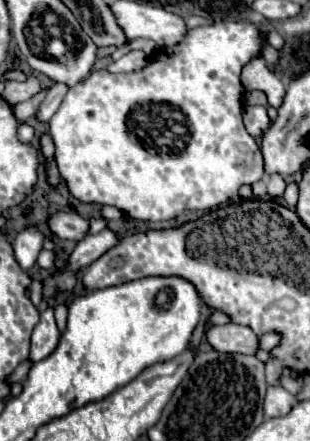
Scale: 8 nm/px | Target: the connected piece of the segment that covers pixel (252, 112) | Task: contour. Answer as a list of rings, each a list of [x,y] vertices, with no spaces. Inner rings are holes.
[[[245,106],[243,110],[243,120],[245,120],[245,128],[253,138],[259,138],[271,124],[265,106]]]

